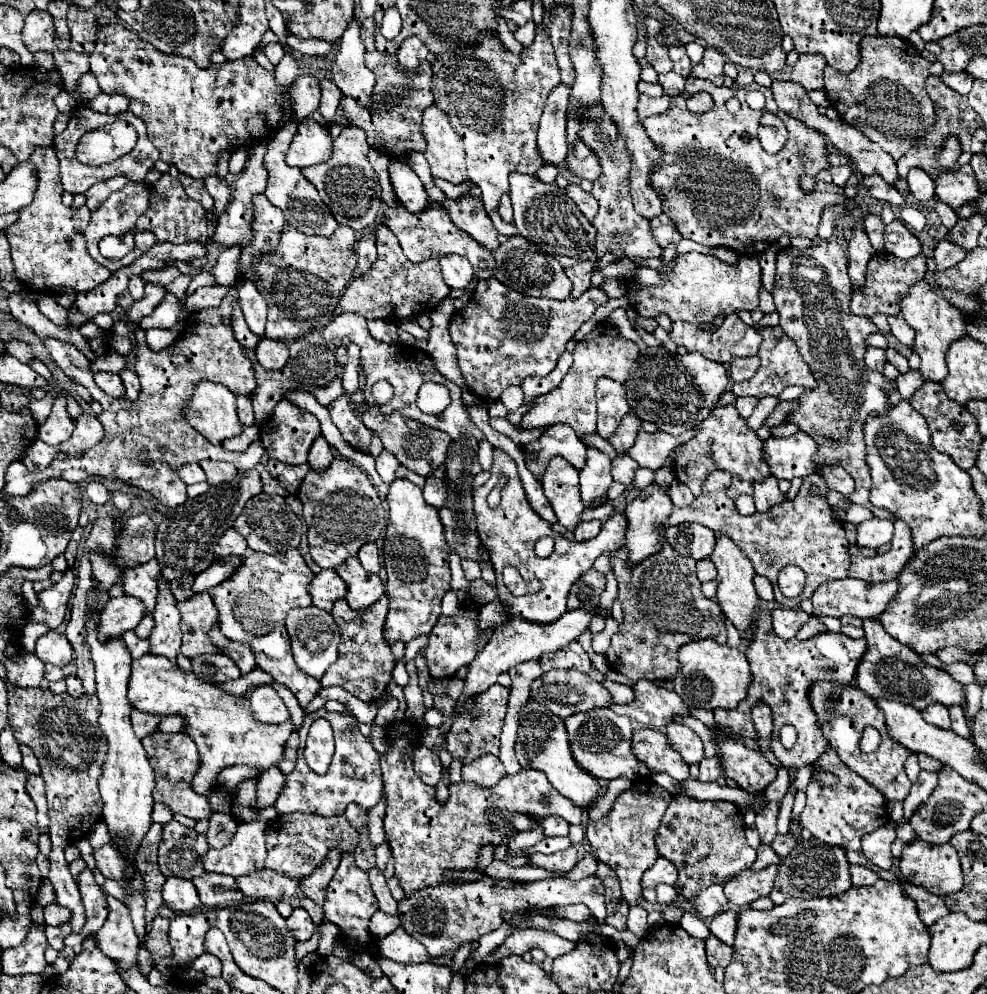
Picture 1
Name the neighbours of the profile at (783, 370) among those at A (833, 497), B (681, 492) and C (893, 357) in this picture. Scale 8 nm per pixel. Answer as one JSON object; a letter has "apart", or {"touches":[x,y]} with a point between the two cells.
{"A":"apart","B":"apart","C":"apart"}

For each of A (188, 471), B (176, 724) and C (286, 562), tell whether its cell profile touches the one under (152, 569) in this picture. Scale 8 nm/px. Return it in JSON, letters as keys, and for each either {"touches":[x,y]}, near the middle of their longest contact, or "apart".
{"A":"apart","B":"apart","C":"apart"}

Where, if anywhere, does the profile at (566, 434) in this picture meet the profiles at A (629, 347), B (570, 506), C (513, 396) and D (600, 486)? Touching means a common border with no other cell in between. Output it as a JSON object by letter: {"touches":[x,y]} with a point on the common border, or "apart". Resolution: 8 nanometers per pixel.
{"A":{"touches":[567,425]},"B":{"touches":[561,457]},"C":"apart","D":{"touches":[585,460]}}

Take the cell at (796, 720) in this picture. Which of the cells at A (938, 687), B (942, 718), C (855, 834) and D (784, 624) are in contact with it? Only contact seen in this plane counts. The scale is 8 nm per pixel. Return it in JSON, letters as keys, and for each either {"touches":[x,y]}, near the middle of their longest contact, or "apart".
{"A":{"touches":[859,660]},"B":"apart","C":{"touches":[819,754]},"D":{"touches":[775,632]}}

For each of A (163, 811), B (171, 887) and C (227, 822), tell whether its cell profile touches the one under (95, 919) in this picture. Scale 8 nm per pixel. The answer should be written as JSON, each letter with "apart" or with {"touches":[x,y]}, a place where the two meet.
{"A":"apart","B":"apart","C":"apart"}

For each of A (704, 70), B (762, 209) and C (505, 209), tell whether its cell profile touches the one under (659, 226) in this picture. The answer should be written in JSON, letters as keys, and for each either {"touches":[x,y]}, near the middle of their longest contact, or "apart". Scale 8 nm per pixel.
{"A":"apart","B":{"touches":[674,224]},"C":"apart"}

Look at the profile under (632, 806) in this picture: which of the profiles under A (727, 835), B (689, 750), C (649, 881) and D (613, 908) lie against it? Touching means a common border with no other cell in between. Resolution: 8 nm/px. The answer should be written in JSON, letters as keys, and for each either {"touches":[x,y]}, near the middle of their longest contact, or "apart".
{"A":{"touches":[657,827]},"B":"apart","C":{"touches":[645,871]},"D":{"touches":[618,881]}}

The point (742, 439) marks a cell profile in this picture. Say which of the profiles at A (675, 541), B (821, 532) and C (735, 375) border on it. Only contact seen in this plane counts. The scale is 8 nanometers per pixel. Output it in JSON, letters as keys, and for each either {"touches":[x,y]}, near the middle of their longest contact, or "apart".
{"A":"apart","B":{"touches":[729,484]},"C":"apart"}

